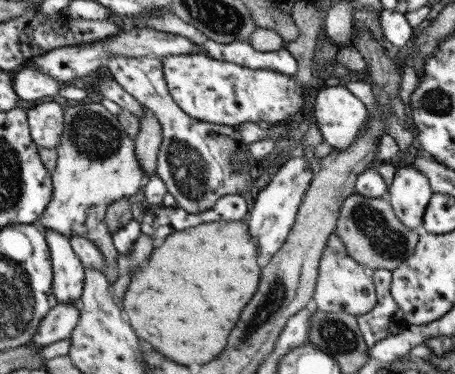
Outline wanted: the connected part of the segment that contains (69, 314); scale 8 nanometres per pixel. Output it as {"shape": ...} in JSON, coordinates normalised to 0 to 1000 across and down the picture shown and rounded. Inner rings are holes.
{"shape":[[[178,807],[167,810],[127,810],[110,837],[97,848],[79,896],[66,914],[59,914],[59,930],[66,922],[81,928],[99,928],[116,920],[125,909],[149,904],[163,874],[171,869],[176,853]]]}

